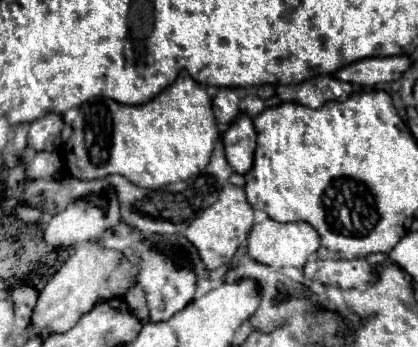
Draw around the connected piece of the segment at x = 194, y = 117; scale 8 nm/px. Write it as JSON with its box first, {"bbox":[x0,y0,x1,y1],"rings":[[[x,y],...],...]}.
{"bbox":[71,74,219,188],"rings":[[[179,74],[165,92],[143,106],[123,106],[103,98],[87,100],[77,108],[77,118],[71,126],[71,152],[77,158],[77,168],[71,170],[75,178],[97,180],[109,174],[119,174],[139,188],[163,188],[163,184],[175,184],[197,174],[209,164],[219,138],[217,122],[213,118],[213,102],[189,74]]]}

